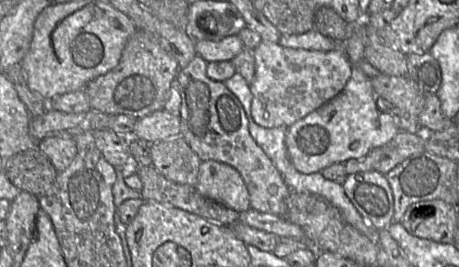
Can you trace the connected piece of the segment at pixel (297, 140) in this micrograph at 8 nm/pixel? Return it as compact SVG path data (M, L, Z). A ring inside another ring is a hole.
M354 67L350 80L339 94L288 127L285 143L294 167L310 174L334 163L364 156L371 149L384 146L399 131L393 117L378 109L371 78Z

